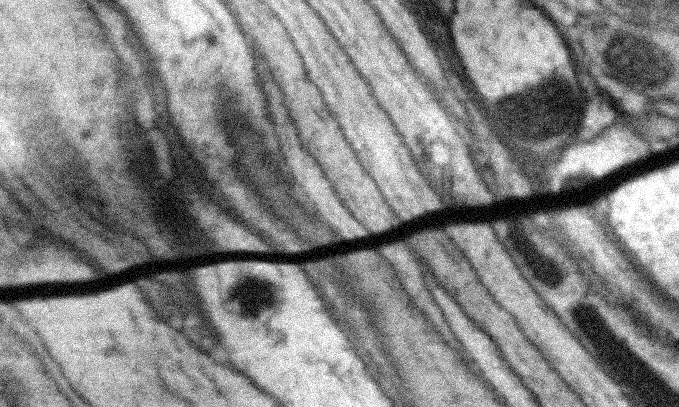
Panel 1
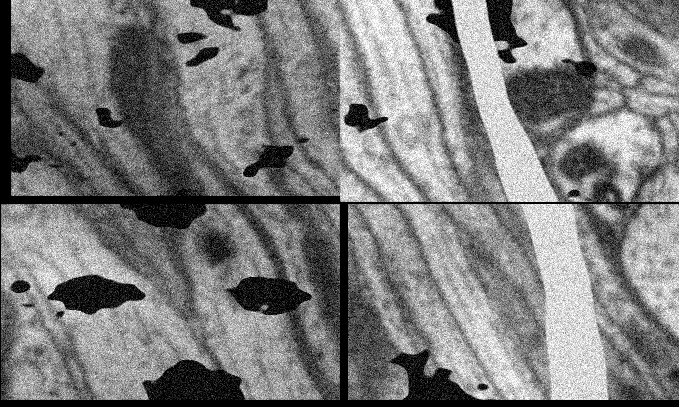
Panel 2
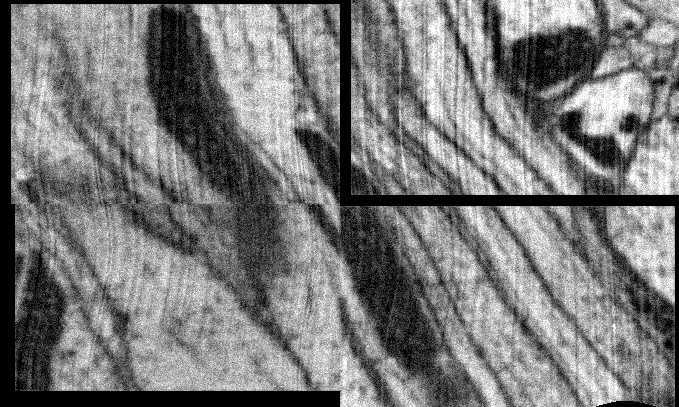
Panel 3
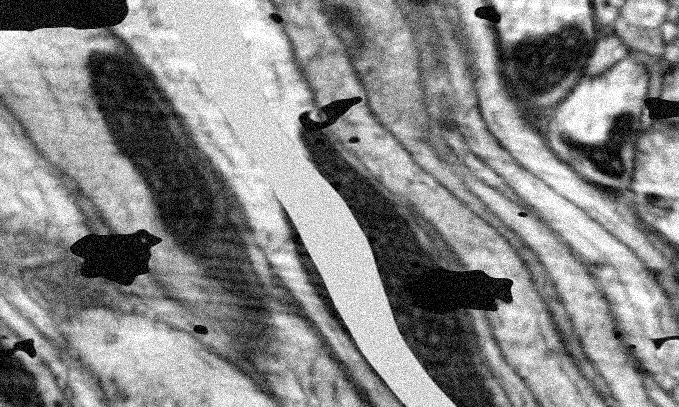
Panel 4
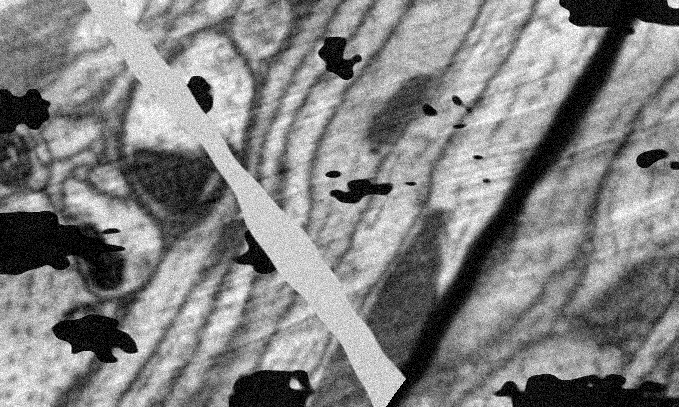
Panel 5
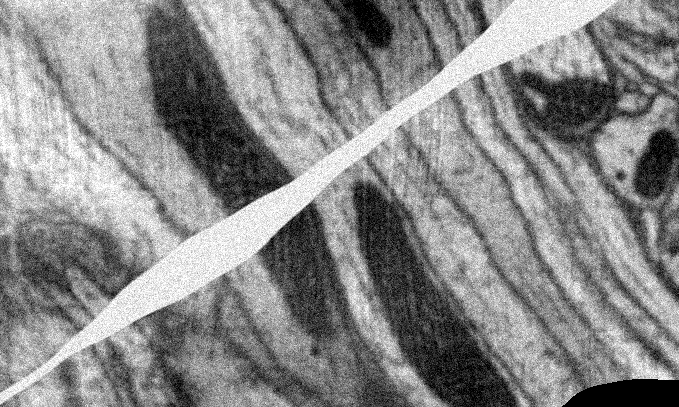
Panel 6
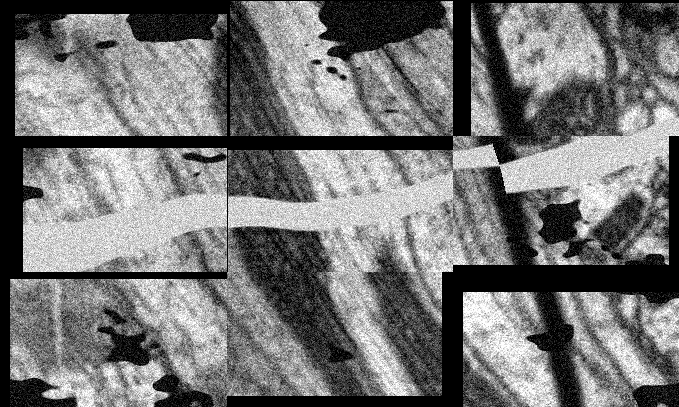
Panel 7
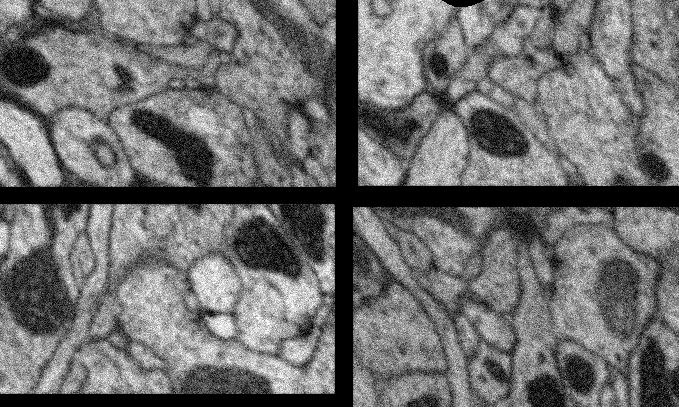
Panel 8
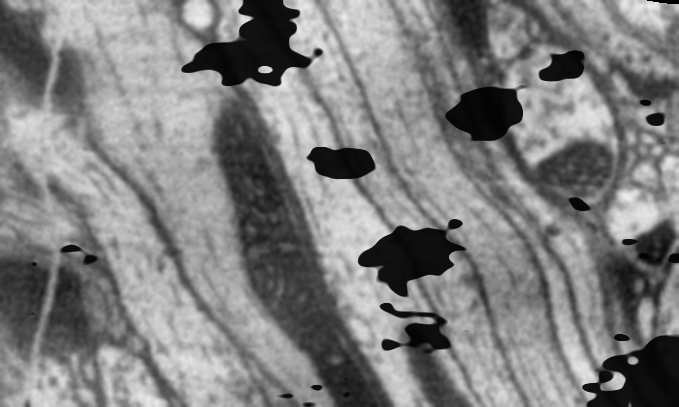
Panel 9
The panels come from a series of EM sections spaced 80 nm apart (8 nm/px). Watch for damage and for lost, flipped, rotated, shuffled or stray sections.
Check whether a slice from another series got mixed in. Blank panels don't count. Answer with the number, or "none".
8

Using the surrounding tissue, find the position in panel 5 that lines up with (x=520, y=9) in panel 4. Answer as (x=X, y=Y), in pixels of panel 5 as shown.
(x=217, y=104)

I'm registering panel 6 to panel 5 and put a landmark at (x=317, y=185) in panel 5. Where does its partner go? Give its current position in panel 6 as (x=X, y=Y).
(x=450, y=102)

